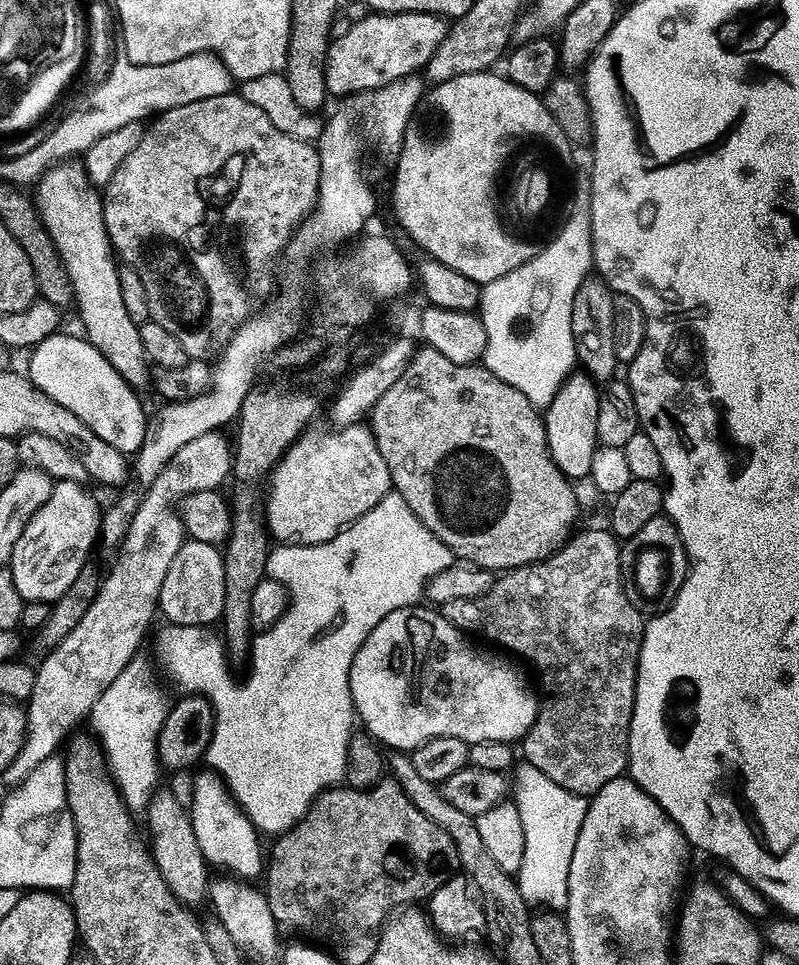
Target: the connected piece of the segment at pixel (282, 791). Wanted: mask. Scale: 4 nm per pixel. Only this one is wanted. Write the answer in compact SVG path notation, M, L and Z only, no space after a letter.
M395 490L388 492L366 514L359 516L354 523L343 528L336 536L331 536L326 542L321 544L285 544L277 543L269 551L266 562L266 576L269 580L277 580L286 586L288 591L288 609L284 611L284 616L274 627L261 631L252 641L250 649L250 661L252 660L252 673L245 678L241 684L236 684L232 677L232 672L228 669L229 661L216 660L216 640L211 636L207 627L196 627L194 625L176 625L169 623L156 636L156 652L160 655L162 663L168 667L168 672L172 675L172 680L184 694L199 694L205 696L212 704L214 713L214 723L212 726L212 740L208 744L206 753L206 764L209 769L217 775L223 777L228 791L233 799L239 804L241 811L248 816L249 821L260 834L265 832L276 832L272 834L283 834L289 832L297 822L308 812L308 807L312 801L324 791L339 785L345 779L348 766L348 737L353 735L352 720L354 724L354 709L352 706L352 695L350 694L350 666L354 662L354 654L358 654L360 647L366 642L370 630L399 608L411 608L421 603L425 595L428 579L434 574L442 574L454 562L452 552L434 535L406 506L406 498L398 494Z

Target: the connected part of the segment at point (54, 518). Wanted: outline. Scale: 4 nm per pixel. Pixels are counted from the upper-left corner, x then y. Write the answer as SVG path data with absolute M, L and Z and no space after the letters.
M56 480L49 498L30 518L21 537L14 543L10 571L18 594L26 602L37 600L43 606L51 605L58 598L62 598L62 594L66 594L70 586L74 586L74 578L78 578L80 571L89 563L88 555L91 554L92 547L98 544L102 508L101 505L96 505L95 498L84 486L78 480Z

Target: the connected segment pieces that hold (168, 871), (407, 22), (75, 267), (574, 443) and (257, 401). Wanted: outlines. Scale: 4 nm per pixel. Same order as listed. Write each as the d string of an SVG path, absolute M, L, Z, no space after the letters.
M153 791L146 809L152 860L158 866L169 890L185 906L205 903L210 883L209 867L194 836L189 809L172 792Z
M429 12L414 14L364 14L357 24L352 24L340 37L328 45L328 56L324 60L324 73L329 93L333 97L343 98L351 93L370 91L373 88L384 87L387 84L419 73L430 62L439 44L447 34L449 25L443 19Z
M61 162L55 168L49 168L36 181L34 191L40 220L72 279L74 306L80 310L80 320L84 323L83 335L108 359L110 366L122 374L130 387L147 389L150 361L144 355L140 325L126 314L126 305L122 302L120 269L112 244L108 241L101 193L80 162Z
M583 370L573 371L551 400L543 409L544 429L548 453L553 462L562 470L562 474L573 482L587 477L590 473L590 462L594 462L594 454L598 447L598 402L600 388Z
M256 388L246 394L240 407L240 415L235 421L236 440L234 438L234 459L231 475L240 484L256 484L267 477L281 463L285 452L301 439L300 431L311 422L320 408L320 400L312 392L295 392L292 388Z

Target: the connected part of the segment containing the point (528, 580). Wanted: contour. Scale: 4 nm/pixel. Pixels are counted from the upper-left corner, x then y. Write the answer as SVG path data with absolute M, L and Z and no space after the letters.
M604 526L603 528L588 528L585 532L579 532L577 531L563 547L553 552L551 556L547 556L545 560L537 560L534 564L514 568L511 572L497 575L486 594L482 594L478 598L454 598L454 602L439 605L438 610L461 632L465 634L477 632L480 636L488 635L494 643L505 644L509 648L509 650L507 649L509 653L517 652L518 655L525 656L536 667L536 672L540 675L540 684L544 687L544 696L542 692L534 726L530 726L530 730L524 735L523 759L527 763L533 764L538 770L542 770L542 774L546 774L546 778L550 778L550 782L558 782L558 786L562 786L562 790L570 790L579 796L591 798L598 790L602 790L602 786L606 786L606 782L625 775L628 767L630 722L632 721L632 711L636 708L636 675L640 661L640 643L644 637L646 620L641 609L634 607L630 598L626 598L626 590L620 573L620 544L616 536Z

